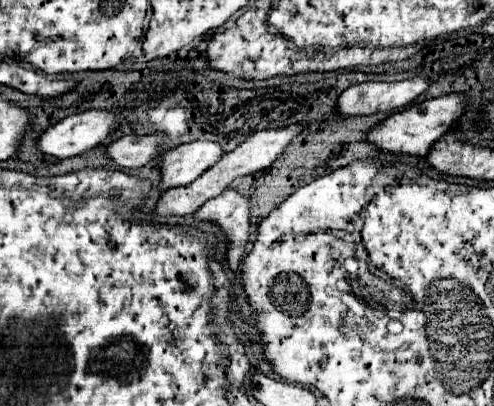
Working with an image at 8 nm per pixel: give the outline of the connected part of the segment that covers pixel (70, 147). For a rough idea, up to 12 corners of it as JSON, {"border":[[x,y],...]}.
{"border":[[86,110],[50,126],[38,150],[68,158],[100,146],[118,114]]}

